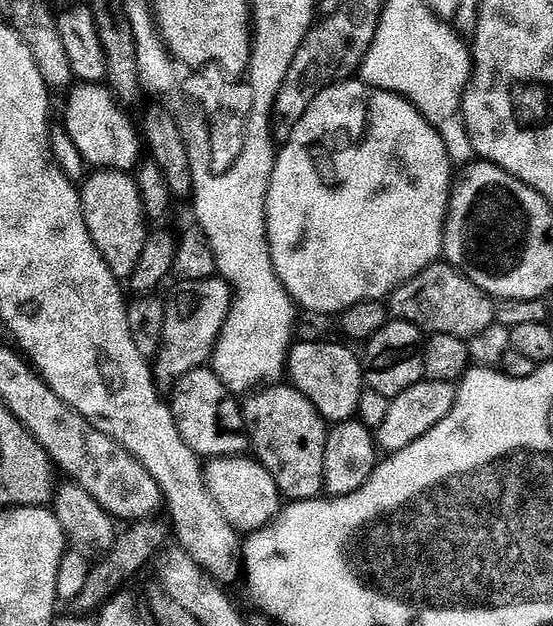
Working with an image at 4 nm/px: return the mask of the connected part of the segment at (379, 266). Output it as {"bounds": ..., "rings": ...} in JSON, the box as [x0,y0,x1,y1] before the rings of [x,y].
{"bounds":[265,77,455,316],"rings":[[[354,77],[346,79],[343,83],[333,83],[327,89],[323,89],[323,93],[315,97],[315,101],[311,101],[311,109],[307,109],[303,121],[295,125],[295,133],[280,148],[265,202],[269,248],[281,284],[289,290],[289,294],[302,308],[318,310],[319,313],[331,316],[336,316],[351,305],[368,299],[381,301],[392,296],[407,280],[442,258],[441,251],[446,250],[445,226],[449,218],[449,204],[455,188],[455,160],[449,154],[449,145],[440,130],[404,95],[396,95],[393,91],[384,91],[381,87],[372,87],[367,81],[361,80],[360,83],[359,80],[360,78]]]}

